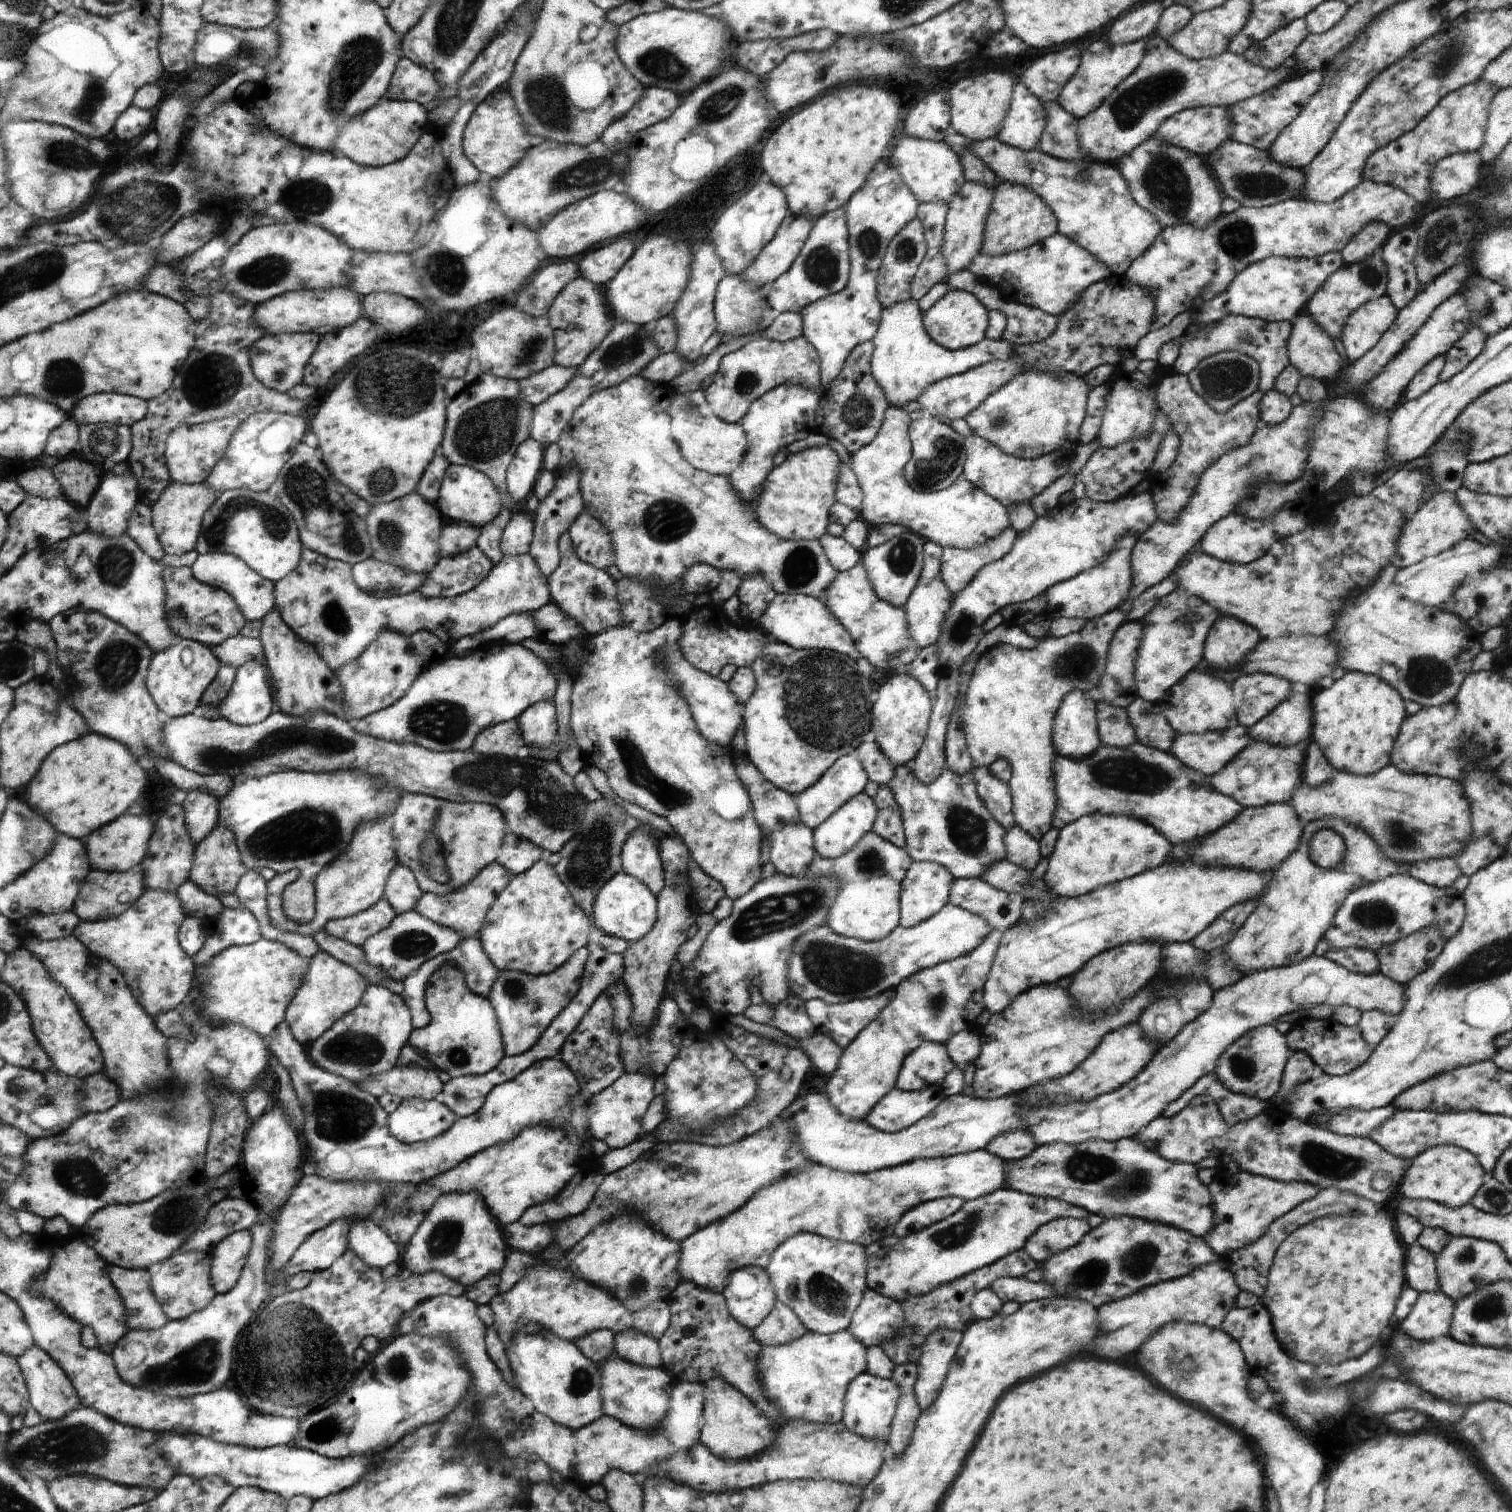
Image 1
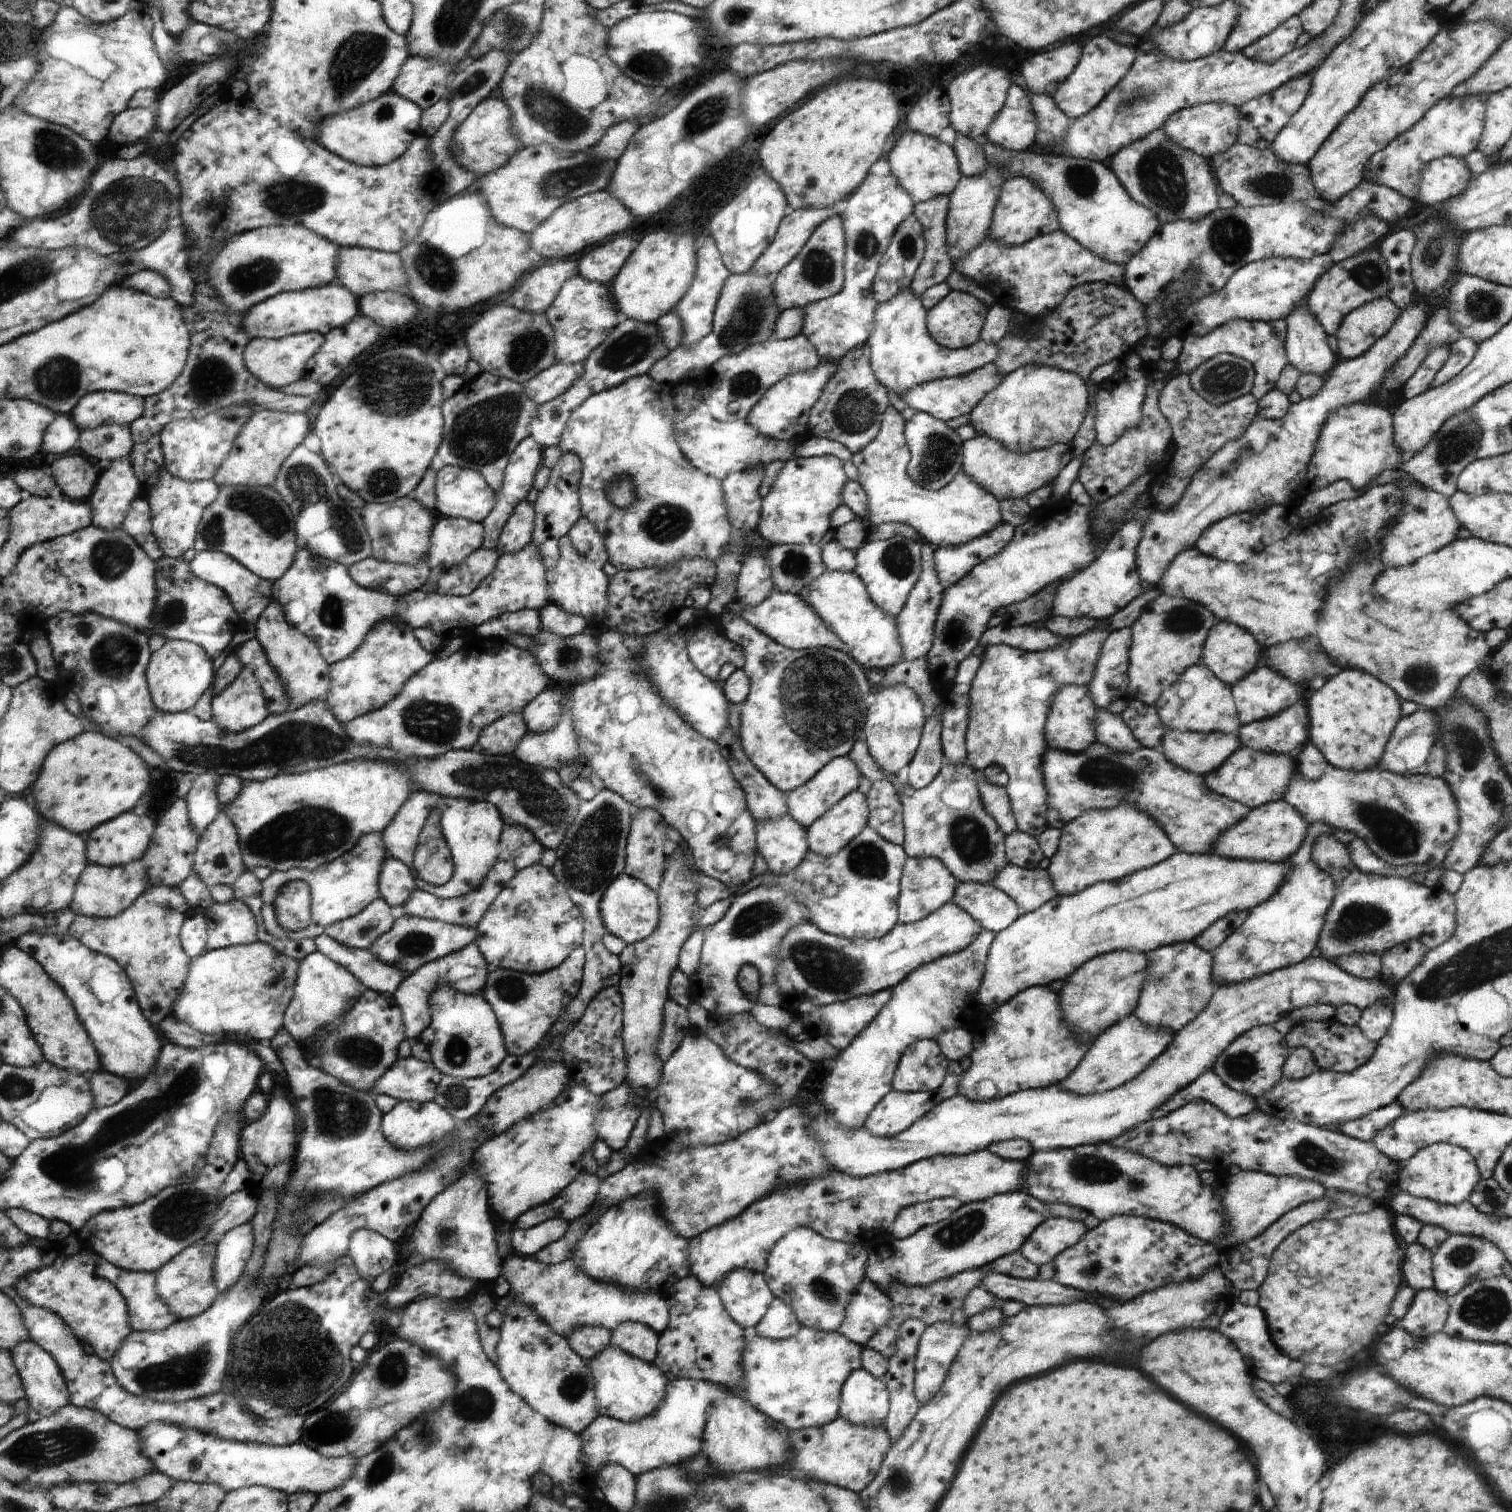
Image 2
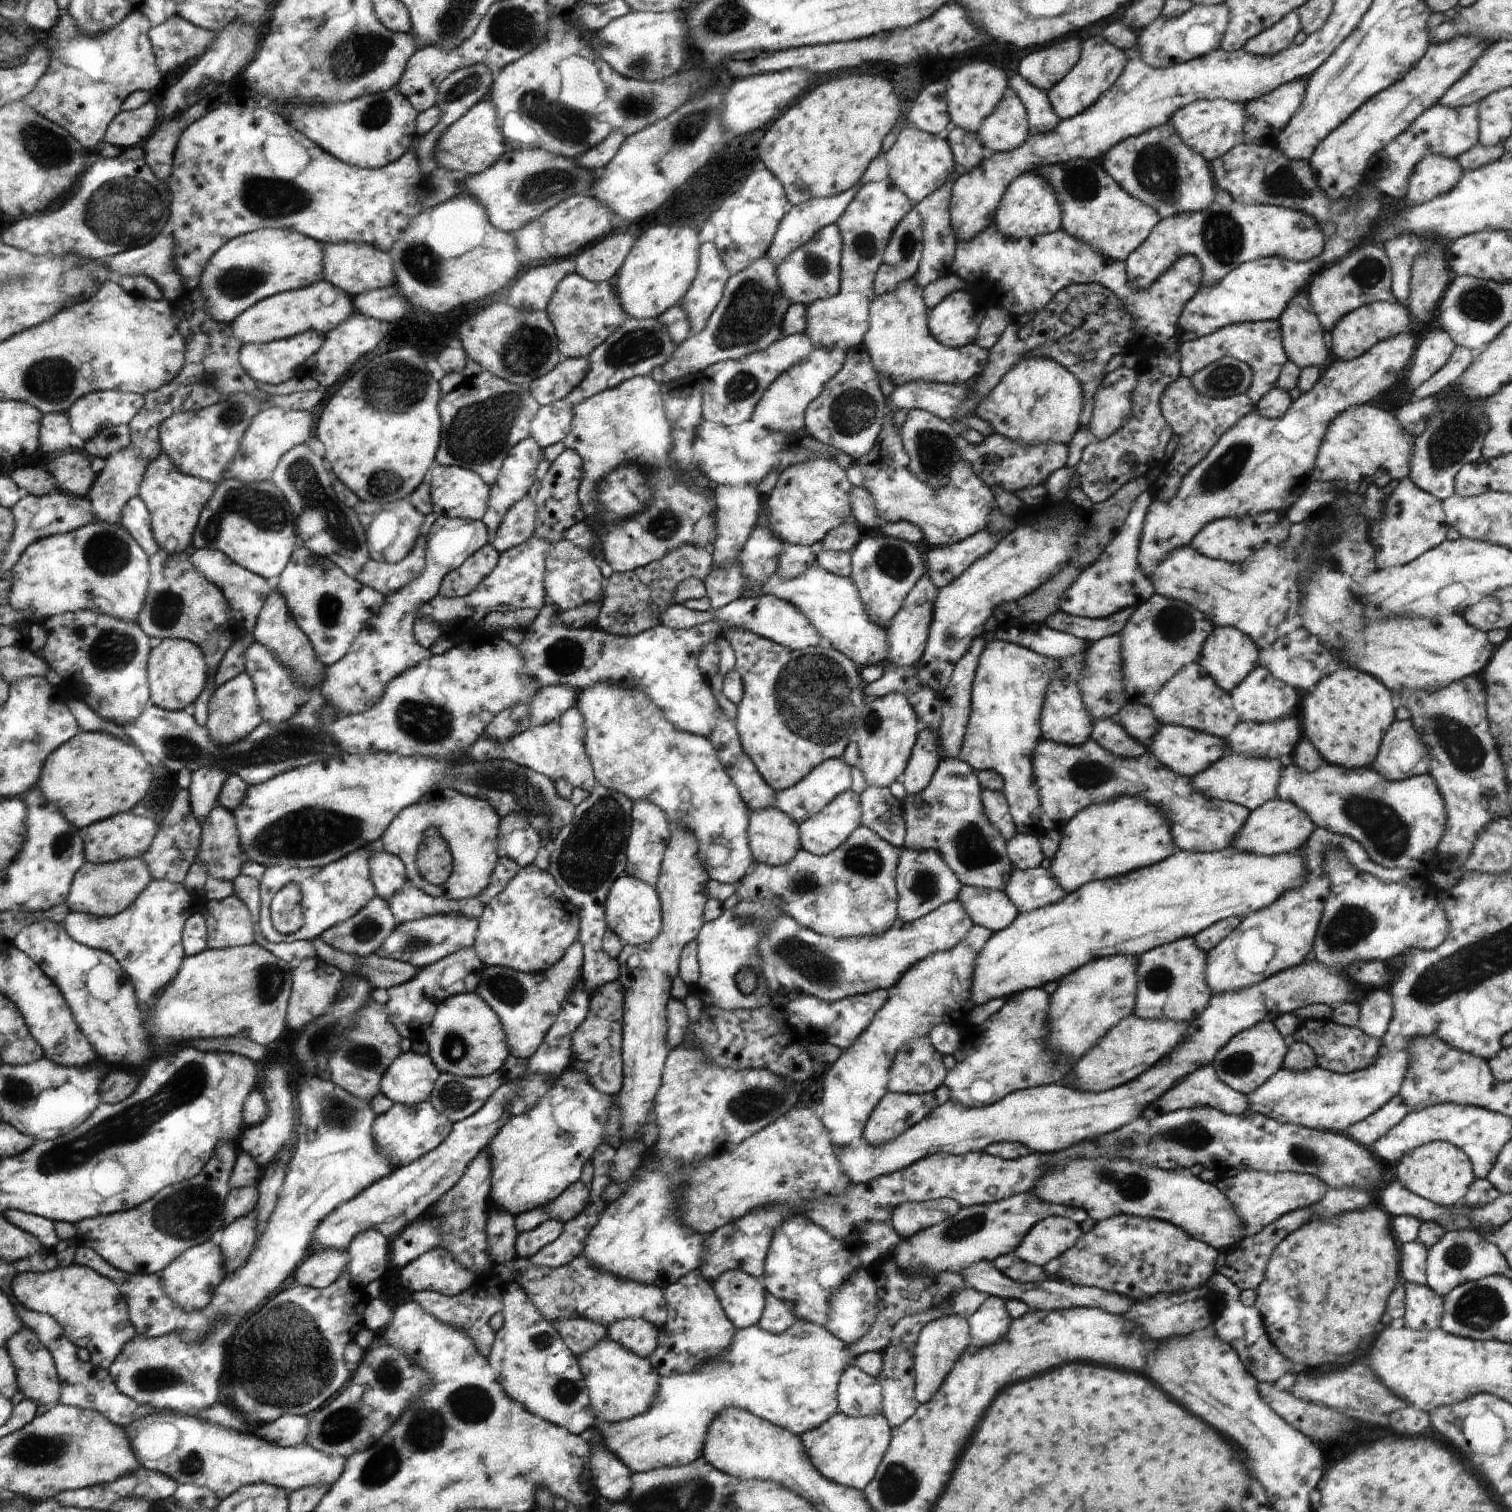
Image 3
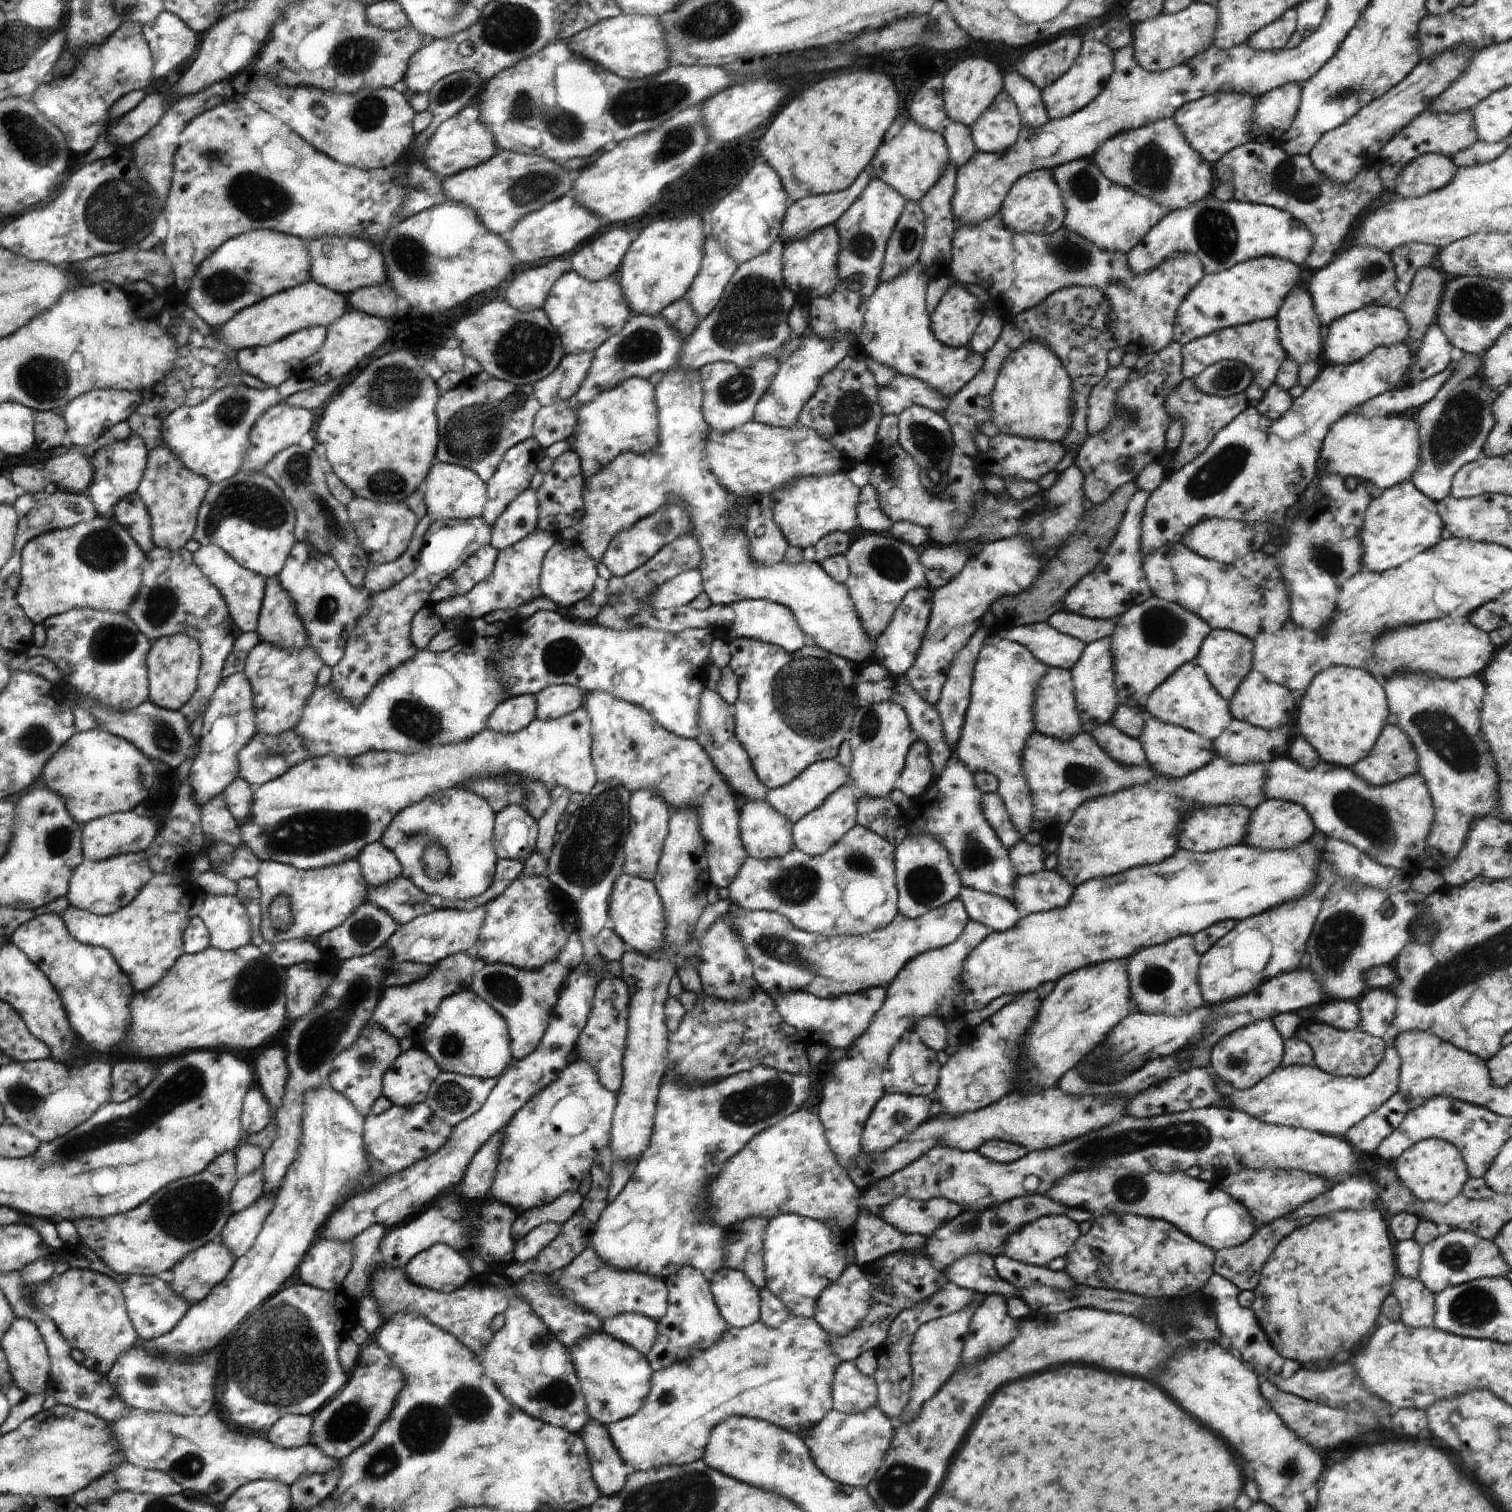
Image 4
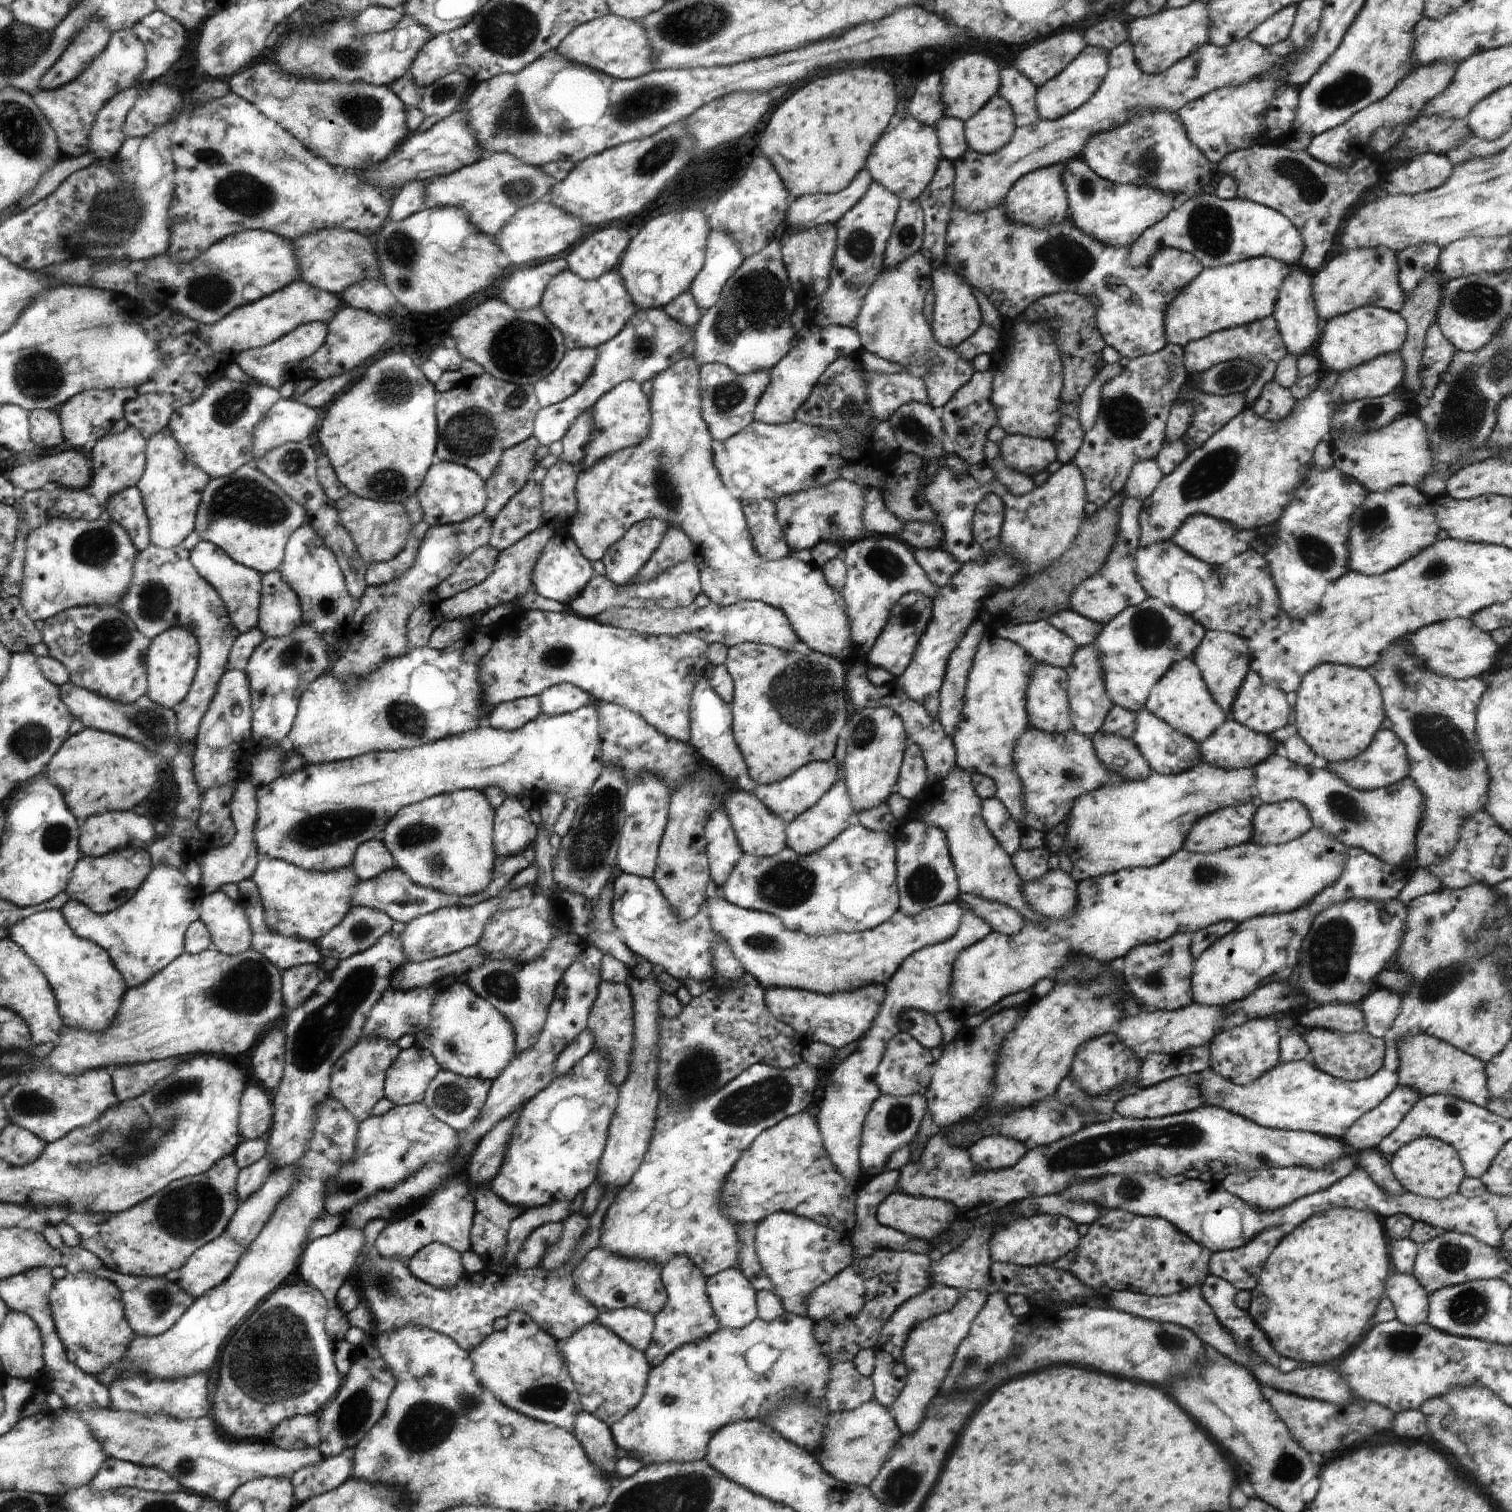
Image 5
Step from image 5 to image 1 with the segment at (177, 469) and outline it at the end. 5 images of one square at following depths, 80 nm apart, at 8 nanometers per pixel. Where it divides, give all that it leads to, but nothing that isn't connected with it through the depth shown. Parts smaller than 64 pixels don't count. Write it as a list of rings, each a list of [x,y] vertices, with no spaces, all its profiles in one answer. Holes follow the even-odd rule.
[[[170,481],[160,498],[151,506],[153,527],[164,546],[165,554],[184,554],[195,550],[206,511],[220,498],[220,493],[205,483],[182,484]]]

